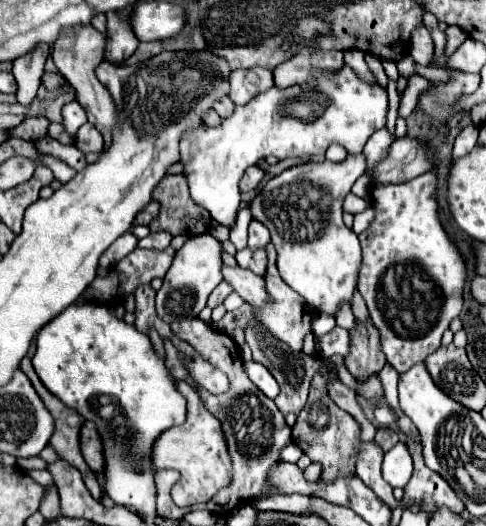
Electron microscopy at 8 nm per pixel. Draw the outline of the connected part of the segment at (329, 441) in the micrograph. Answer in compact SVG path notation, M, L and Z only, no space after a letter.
M325 360L325 366L319 368L319 372L311 382L309 400L293 426L293 442L311 458L311 462L319 462L323 466L323 474L321 474L323 480L335 480L337 476L343 474L353 476L355 474L353 454L357 452L357 444L361 442L357 422L345 410L337 408L337 404L329 398L327 388L333 372L337 372L335 364L331 360Z

